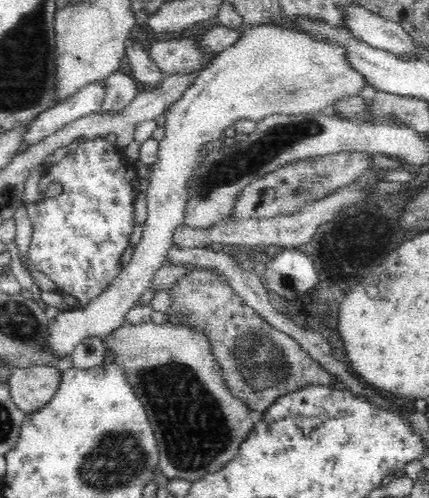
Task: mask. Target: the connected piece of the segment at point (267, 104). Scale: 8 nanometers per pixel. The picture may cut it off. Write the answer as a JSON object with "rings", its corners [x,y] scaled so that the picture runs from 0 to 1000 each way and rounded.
{"rings":[[[590,50],[564,62],[555,80],[513,102],[487,133],[466,143],[438,181],[424,185],[424,197],[385,223],[382,279],[371,285],[368,321],[345,353],[343,444],[305,522],[247,584],[200,610],[200,618],[152,620],[126,645],[117,643],[110,703],[142,723],[166,715],[200,679],[256,677],[294,649],[294,631],[347,582],[359,550],[392,530],[406,458],[431,450],[434,406],[462,321],[494,281],[522,277],[527,257],[573,237],[606,247],[634,229],[772,229],[797,193],[834,193],[848,173],[853,163],[816,131],[807,98],[783,86],[643,50]]]}

